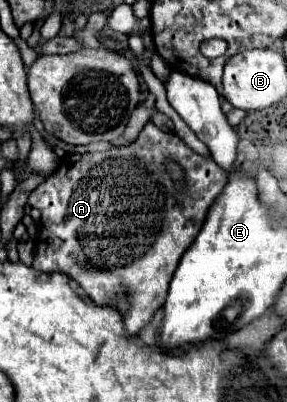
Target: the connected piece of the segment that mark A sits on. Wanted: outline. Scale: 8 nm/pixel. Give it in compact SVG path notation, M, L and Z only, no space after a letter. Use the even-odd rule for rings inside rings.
M146 123L140 137L126 147L112 147L104 153L66 155L60 161L58 169L50 177L46 177L46 181L40 183L28 199L32 207L40 209L40 223L44 227L38 237L32 267L42 273L60 271L72 277L98 305L114 303L124 319L126 333L138 335L140 329L150 323L154 313L164 303L170 279L184 251L200 233L210 205L228 183L226 175L228 173L212 159L194 153L174 133L164 133L152 123ZM166 155L182 163L188 189L184 199L180 199L182 193L174 189L174 183L162 167L162 163L166 163Z

